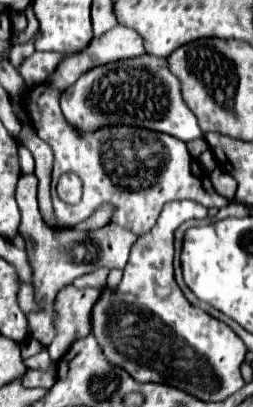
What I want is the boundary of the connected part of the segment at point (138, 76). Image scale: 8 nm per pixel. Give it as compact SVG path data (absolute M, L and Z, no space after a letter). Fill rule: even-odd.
M151 54L89 70L65 90L61 96L61 110L65 112L65 118L81 130L97 130L105 124L133 124L155 132L165 132L181 138L183 142L203 138L195 114L181 96L179 78L171 74L165 58L155 58Z

